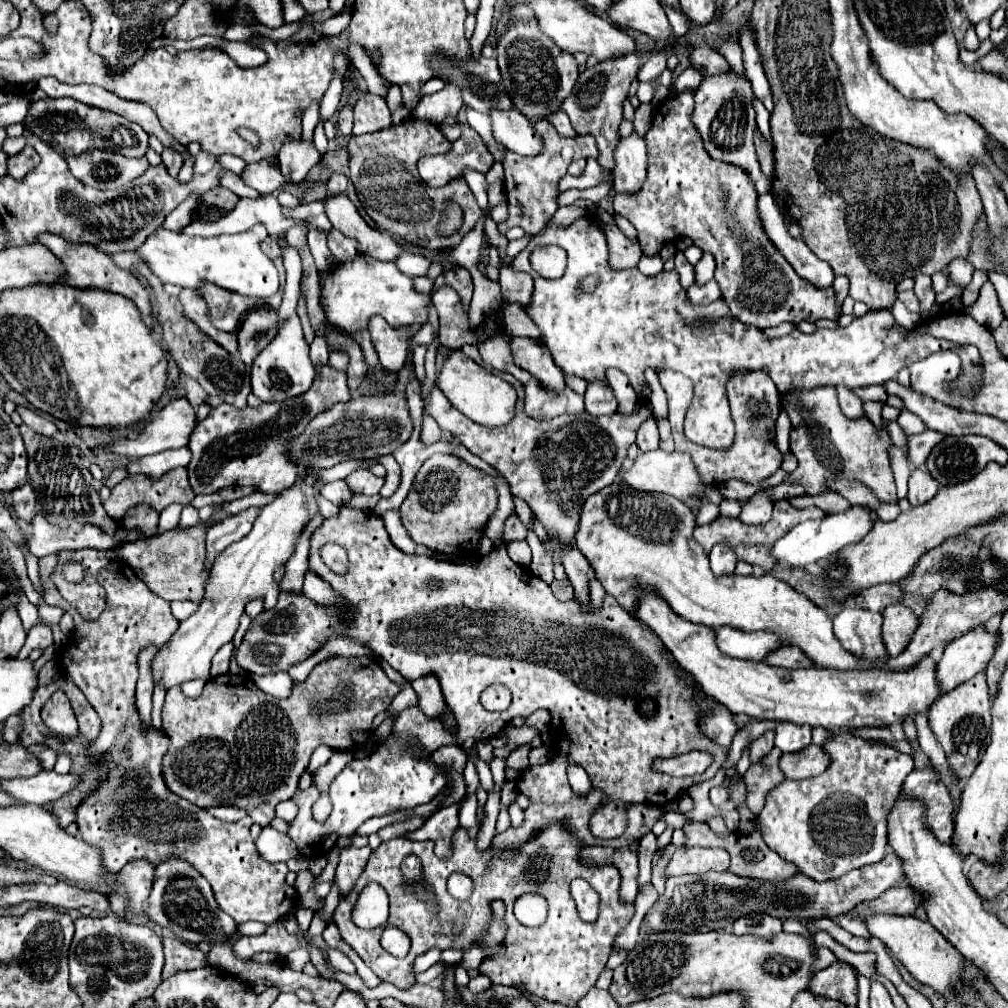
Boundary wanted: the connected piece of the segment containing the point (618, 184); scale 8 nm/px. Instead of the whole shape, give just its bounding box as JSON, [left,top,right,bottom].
[613,133,647,195]

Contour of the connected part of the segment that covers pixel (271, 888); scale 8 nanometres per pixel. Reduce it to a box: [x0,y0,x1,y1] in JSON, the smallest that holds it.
[59,561,299,923]

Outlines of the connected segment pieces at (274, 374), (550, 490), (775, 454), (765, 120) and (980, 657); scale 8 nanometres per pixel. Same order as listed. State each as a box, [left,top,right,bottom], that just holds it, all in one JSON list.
[[251,243,315,403],[427,387,651,541],[659,371,783,487],[753,95,773,147],[935,631,997,695]]

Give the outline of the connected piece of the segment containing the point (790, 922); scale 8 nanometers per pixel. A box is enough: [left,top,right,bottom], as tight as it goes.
[783,919,813,941]

